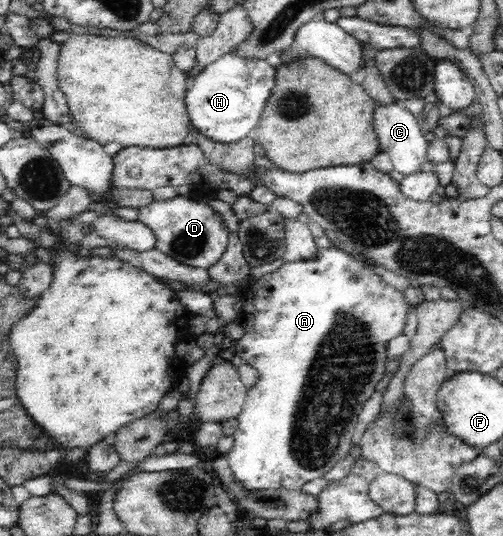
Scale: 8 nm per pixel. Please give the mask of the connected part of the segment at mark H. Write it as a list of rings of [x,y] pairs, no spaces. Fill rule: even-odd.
[[[236,50],[221,55],[215,62],[208,63],[208,66],[205,66],[188,85],[185,94],[185,105],[191,124],[204,136],[216,142],[236,142],[241,138],[248,137],[261,119],[268,98],[272,94],[276,75],[276,67],[268,64],[266,59],[244,57],[244,55],[236,53]]]

